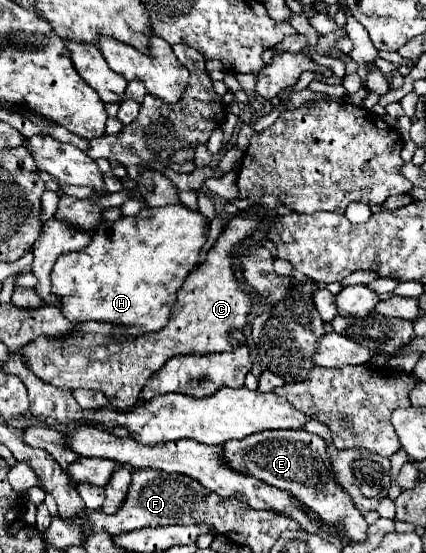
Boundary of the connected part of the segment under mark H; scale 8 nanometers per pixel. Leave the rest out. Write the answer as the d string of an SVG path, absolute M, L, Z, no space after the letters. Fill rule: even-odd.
M186 205L146 207L136 217L124 217L110 225L98 225L94 239L80 251L64 253L58 257L52 271L52 293L60 299L58 307L66 319L78 321L104 321L112 325L112 337L124 335L126 339L138 339L144 333L154 333L170 319L170 307L176 301L176 291L182 287L186 275L194 269L198 253L206 243L206 217L200 211L192 211Z

